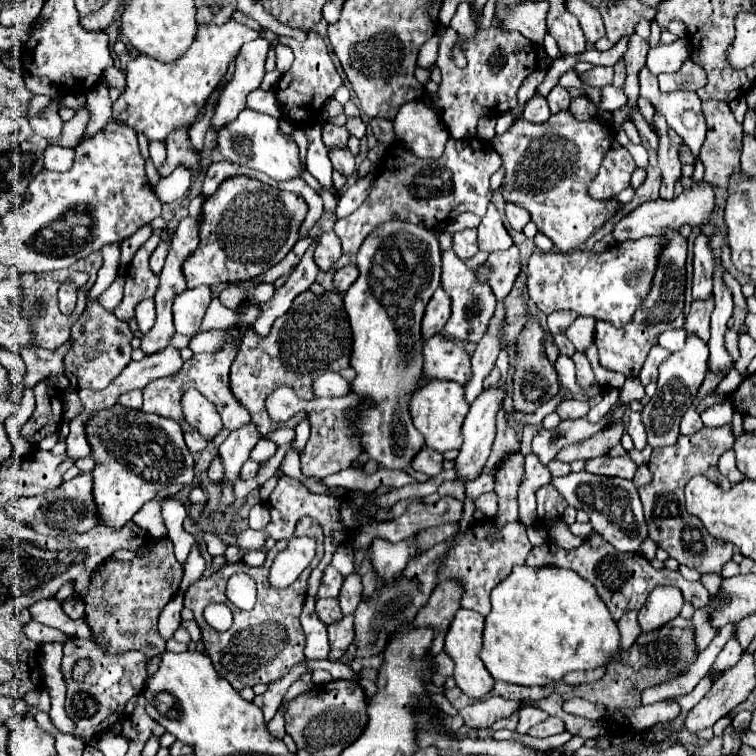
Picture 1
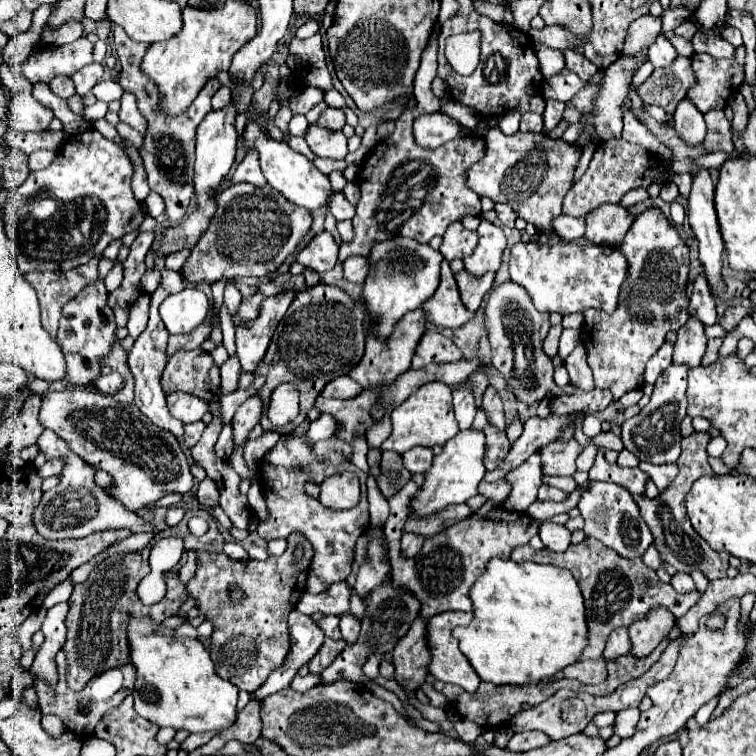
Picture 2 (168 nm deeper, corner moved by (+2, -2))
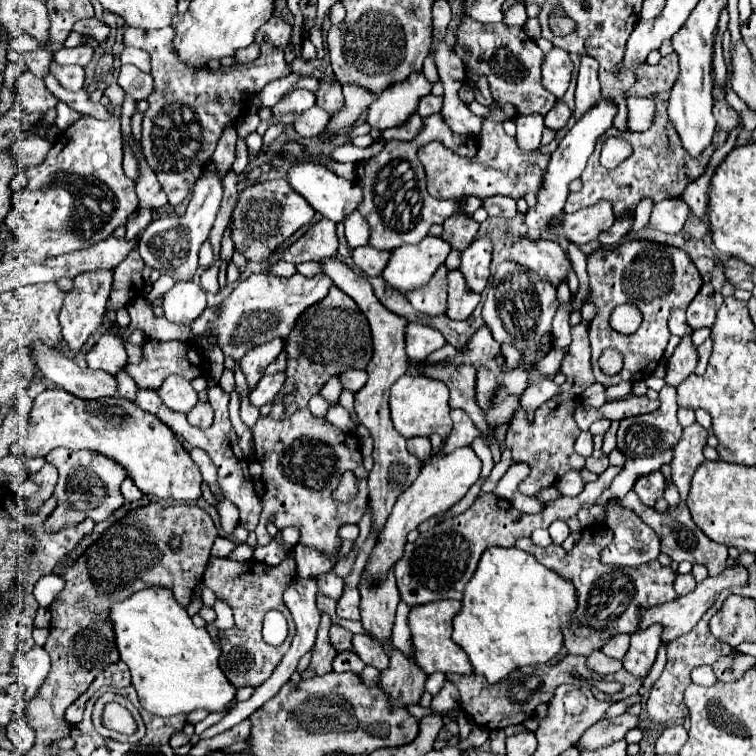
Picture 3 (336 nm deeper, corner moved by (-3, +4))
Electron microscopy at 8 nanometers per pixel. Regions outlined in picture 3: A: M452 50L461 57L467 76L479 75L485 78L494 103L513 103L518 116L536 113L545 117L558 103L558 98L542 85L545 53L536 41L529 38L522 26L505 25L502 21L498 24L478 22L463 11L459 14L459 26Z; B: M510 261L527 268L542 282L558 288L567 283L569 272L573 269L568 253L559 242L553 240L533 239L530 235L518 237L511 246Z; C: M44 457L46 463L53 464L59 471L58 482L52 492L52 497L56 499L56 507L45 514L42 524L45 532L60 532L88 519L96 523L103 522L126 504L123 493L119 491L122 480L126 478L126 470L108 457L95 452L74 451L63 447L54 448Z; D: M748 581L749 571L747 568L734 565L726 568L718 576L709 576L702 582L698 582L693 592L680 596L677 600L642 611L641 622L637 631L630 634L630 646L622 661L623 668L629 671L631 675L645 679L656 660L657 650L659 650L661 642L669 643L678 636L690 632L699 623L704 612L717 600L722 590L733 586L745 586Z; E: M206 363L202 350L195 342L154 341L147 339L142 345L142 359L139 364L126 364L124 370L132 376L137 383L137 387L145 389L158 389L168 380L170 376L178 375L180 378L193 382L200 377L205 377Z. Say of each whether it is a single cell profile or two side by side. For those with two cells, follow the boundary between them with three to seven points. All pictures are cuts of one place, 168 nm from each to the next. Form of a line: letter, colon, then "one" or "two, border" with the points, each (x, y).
A: one
B: one
C: one
D: two, border (638, 629), (646, 627), (651, 623), (659, 623), (662, 626), (662, 641)
E: one

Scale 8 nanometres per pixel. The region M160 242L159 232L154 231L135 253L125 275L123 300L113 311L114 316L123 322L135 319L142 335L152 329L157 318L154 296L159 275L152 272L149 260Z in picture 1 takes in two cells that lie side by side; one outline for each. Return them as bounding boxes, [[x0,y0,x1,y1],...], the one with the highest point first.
[[113,231,161,322],[135,298,157,334]]

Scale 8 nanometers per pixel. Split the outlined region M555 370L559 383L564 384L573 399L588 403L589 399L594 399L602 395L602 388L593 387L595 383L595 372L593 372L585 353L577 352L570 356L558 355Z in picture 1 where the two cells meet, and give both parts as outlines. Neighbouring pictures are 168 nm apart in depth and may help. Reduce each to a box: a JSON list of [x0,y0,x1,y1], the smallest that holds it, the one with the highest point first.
[[572,352,602,399],[553,354,589,403]]

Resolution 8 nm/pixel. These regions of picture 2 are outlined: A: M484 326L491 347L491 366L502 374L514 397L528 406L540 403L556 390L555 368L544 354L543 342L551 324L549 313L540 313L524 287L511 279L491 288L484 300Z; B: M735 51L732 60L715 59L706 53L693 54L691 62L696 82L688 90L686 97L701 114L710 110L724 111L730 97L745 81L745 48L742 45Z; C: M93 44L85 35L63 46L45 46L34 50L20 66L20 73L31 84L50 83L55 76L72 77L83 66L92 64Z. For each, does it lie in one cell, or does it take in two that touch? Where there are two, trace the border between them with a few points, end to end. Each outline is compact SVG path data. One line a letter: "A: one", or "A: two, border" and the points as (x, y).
A: one
B: one
C: one

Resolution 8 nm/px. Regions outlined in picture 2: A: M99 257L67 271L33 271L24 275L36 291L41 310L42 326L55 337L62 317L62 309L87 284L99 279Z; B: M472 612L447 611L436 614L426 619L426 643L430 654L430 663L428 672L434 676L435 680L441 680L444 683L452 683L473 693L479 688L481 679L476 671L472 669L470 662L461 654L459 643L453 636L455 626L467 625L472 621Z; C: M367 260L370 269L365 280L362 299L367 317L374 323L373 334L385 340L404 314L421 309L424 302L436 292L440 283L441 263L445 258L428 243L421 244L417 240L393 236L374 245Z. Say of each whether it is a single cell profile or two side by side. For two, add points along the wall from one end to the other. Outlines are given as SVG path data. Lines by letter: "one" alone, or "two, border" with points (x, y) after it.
A: one
B: one
C: one

